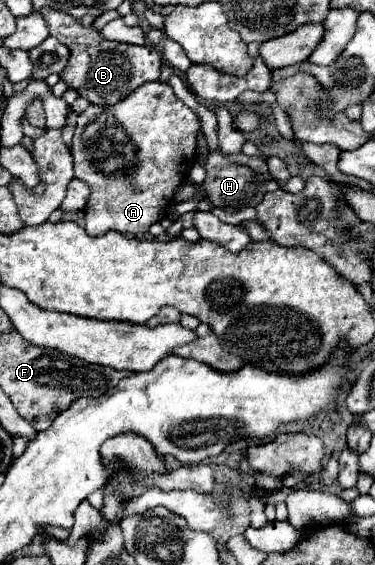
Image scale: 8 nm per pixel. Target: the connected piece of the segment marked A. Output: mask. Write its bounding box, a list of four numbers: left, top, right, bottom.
[71,81,199,235]

